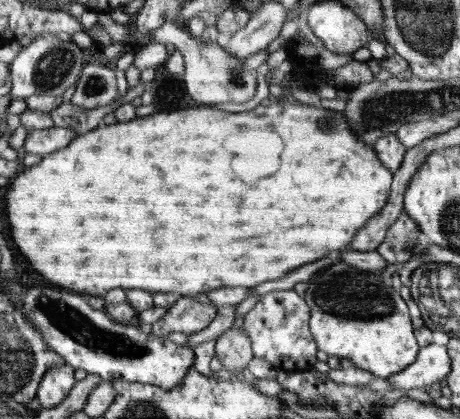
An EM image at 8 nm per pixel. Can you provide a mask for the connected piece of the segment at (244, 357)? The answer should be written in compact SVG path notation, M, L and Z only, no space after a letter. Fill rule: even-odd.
M230 327L222 333L215 344L215 354L218 356L222 368L229 371L230 376L238 376L244 368L248 368L254 357L251 339L243 327ZM237 371L237 373L235 373Z

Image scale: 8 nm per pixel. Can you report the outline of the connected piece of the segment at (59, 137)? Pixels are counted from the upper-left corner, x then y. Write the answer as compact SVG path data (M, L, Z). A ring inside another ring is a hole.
M53 125L46 129L30 129L27 133L24 150L39 157L46 157L48 154L56 153L71 145L79 136L76 130Z

